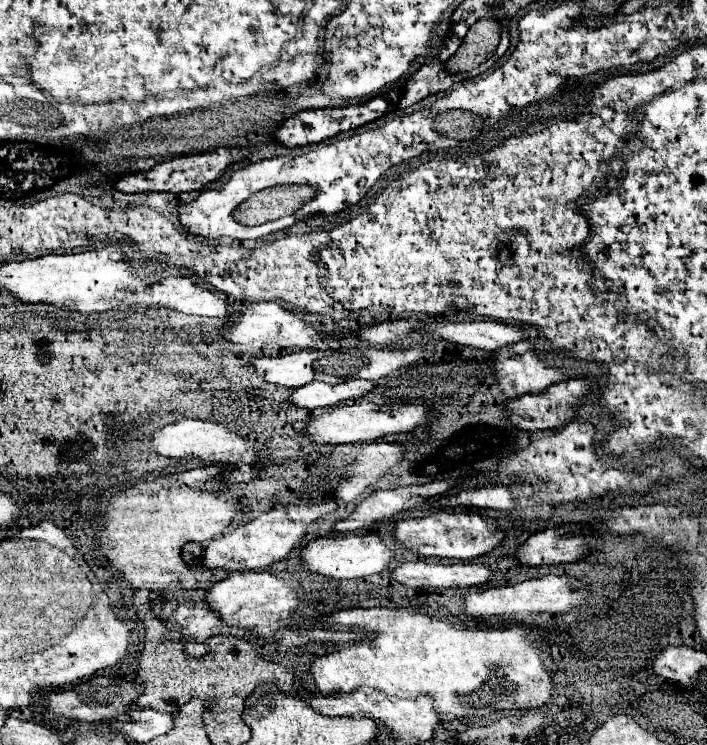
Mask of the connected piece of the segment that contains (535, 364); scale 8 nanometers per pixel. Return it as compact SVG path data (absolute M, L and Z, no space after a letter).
M521 340L513 346L499 348L493 352L495 356L495 376L499 388L505 392L507 398L525 392L539 392L545 390L549 384L563 382L567 376L543 364L543 360L533 352L533 342Z

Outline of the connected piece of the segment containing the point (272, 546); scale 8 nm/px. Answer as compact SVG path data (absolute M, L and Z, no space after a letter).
M317 500L317 504L305 502L305 504L287 504L275 510L269 510L261 514L259 518L235 528L231 534L223 534L209 542L203 554L203 566L205 568L223 568L227 572L243 572L243 570L263 570L265 566L283 560L297 544L297 540L303 538L307 532L307 526L325 514L331 514L337 508L337 504L329 504L329 500Z

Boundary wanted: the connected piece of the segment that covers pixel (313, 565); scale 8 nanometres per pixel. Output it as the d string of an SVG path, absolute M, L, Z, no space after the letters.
M363 534L363 536L335 536L335 538L317 538L307 542L307 546L301 550L301 560L305 568L313 574L321 574L333 580L353 580L363 578L369 574L389 572L395 564L393 554L387 550L383 540L375 534Z

